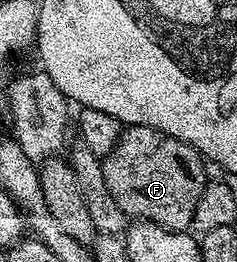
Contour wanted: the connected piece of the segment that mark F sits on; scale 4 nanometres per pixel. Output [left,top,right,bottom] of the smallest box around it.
[102,126,206,231]

